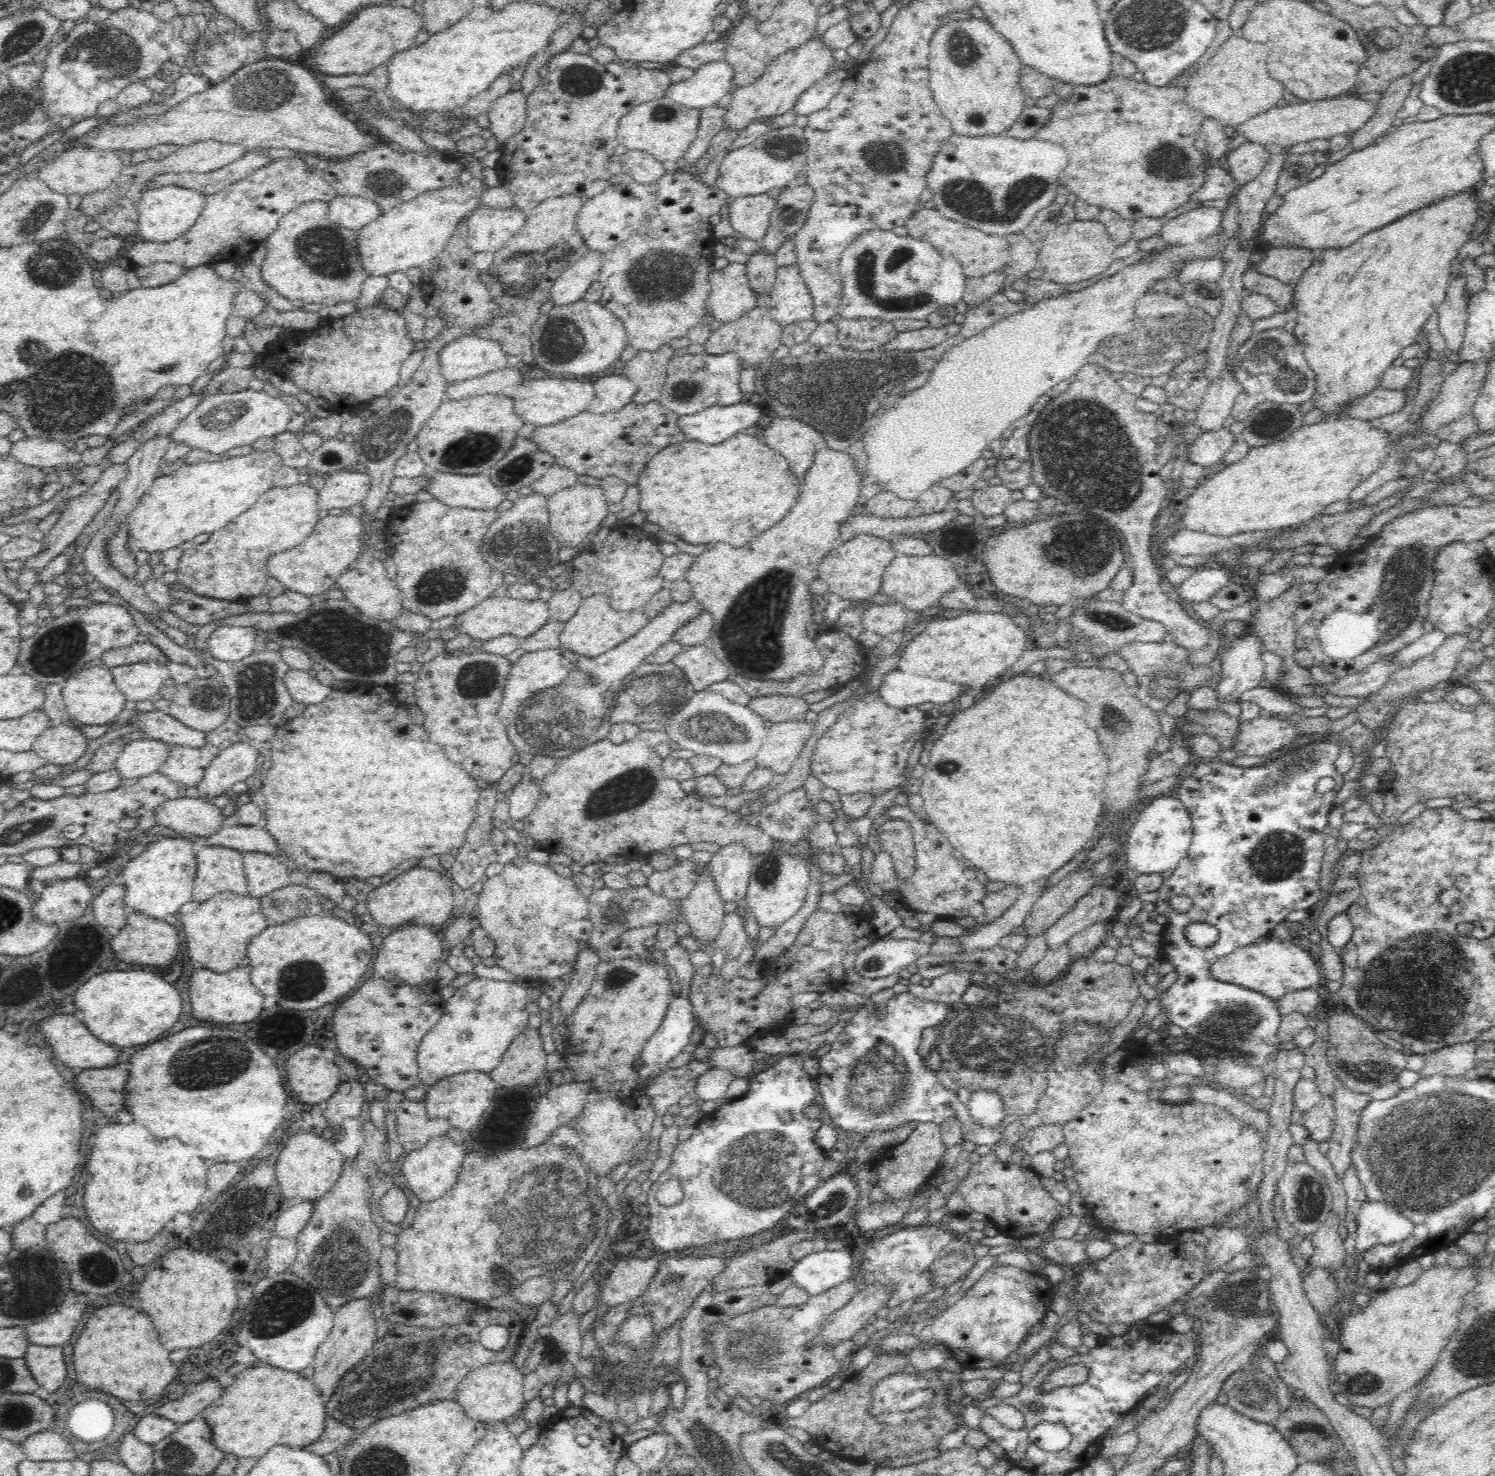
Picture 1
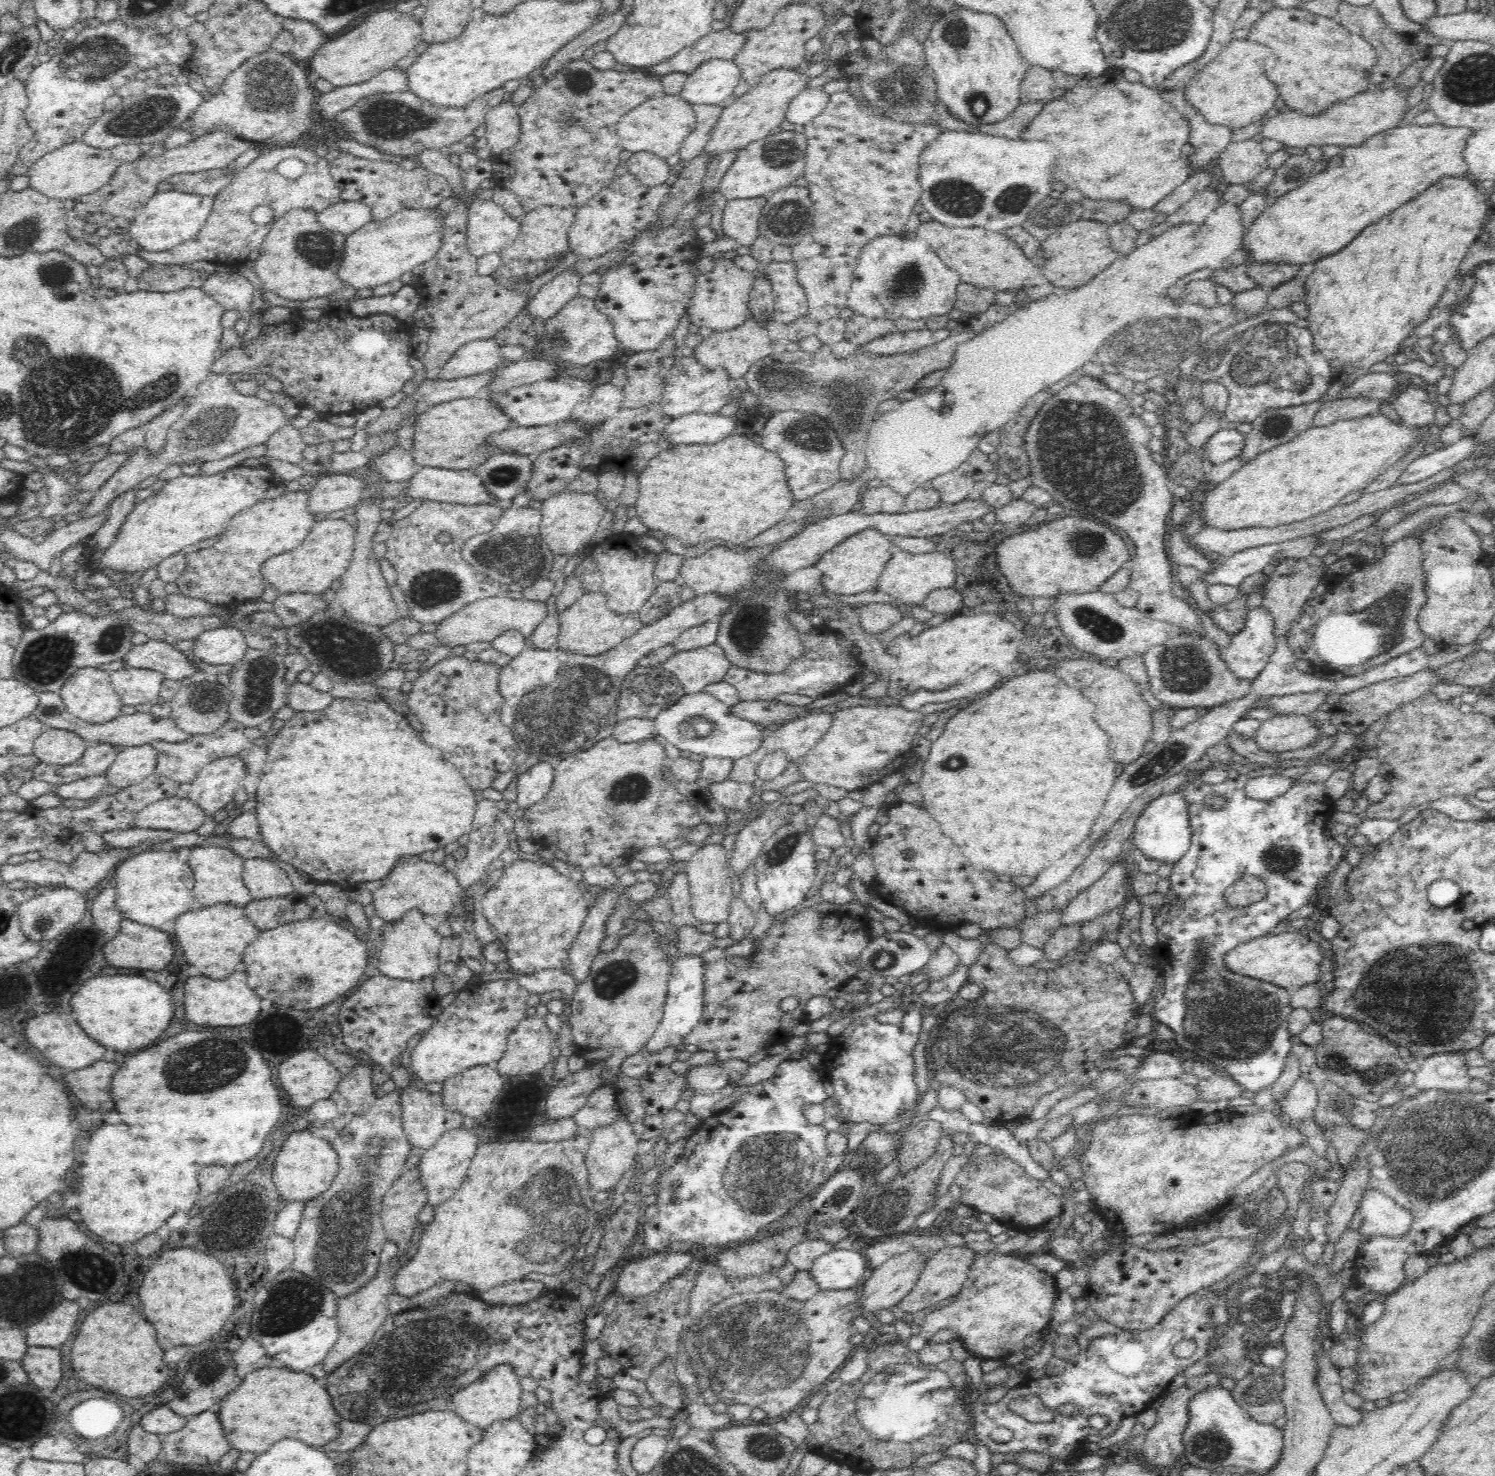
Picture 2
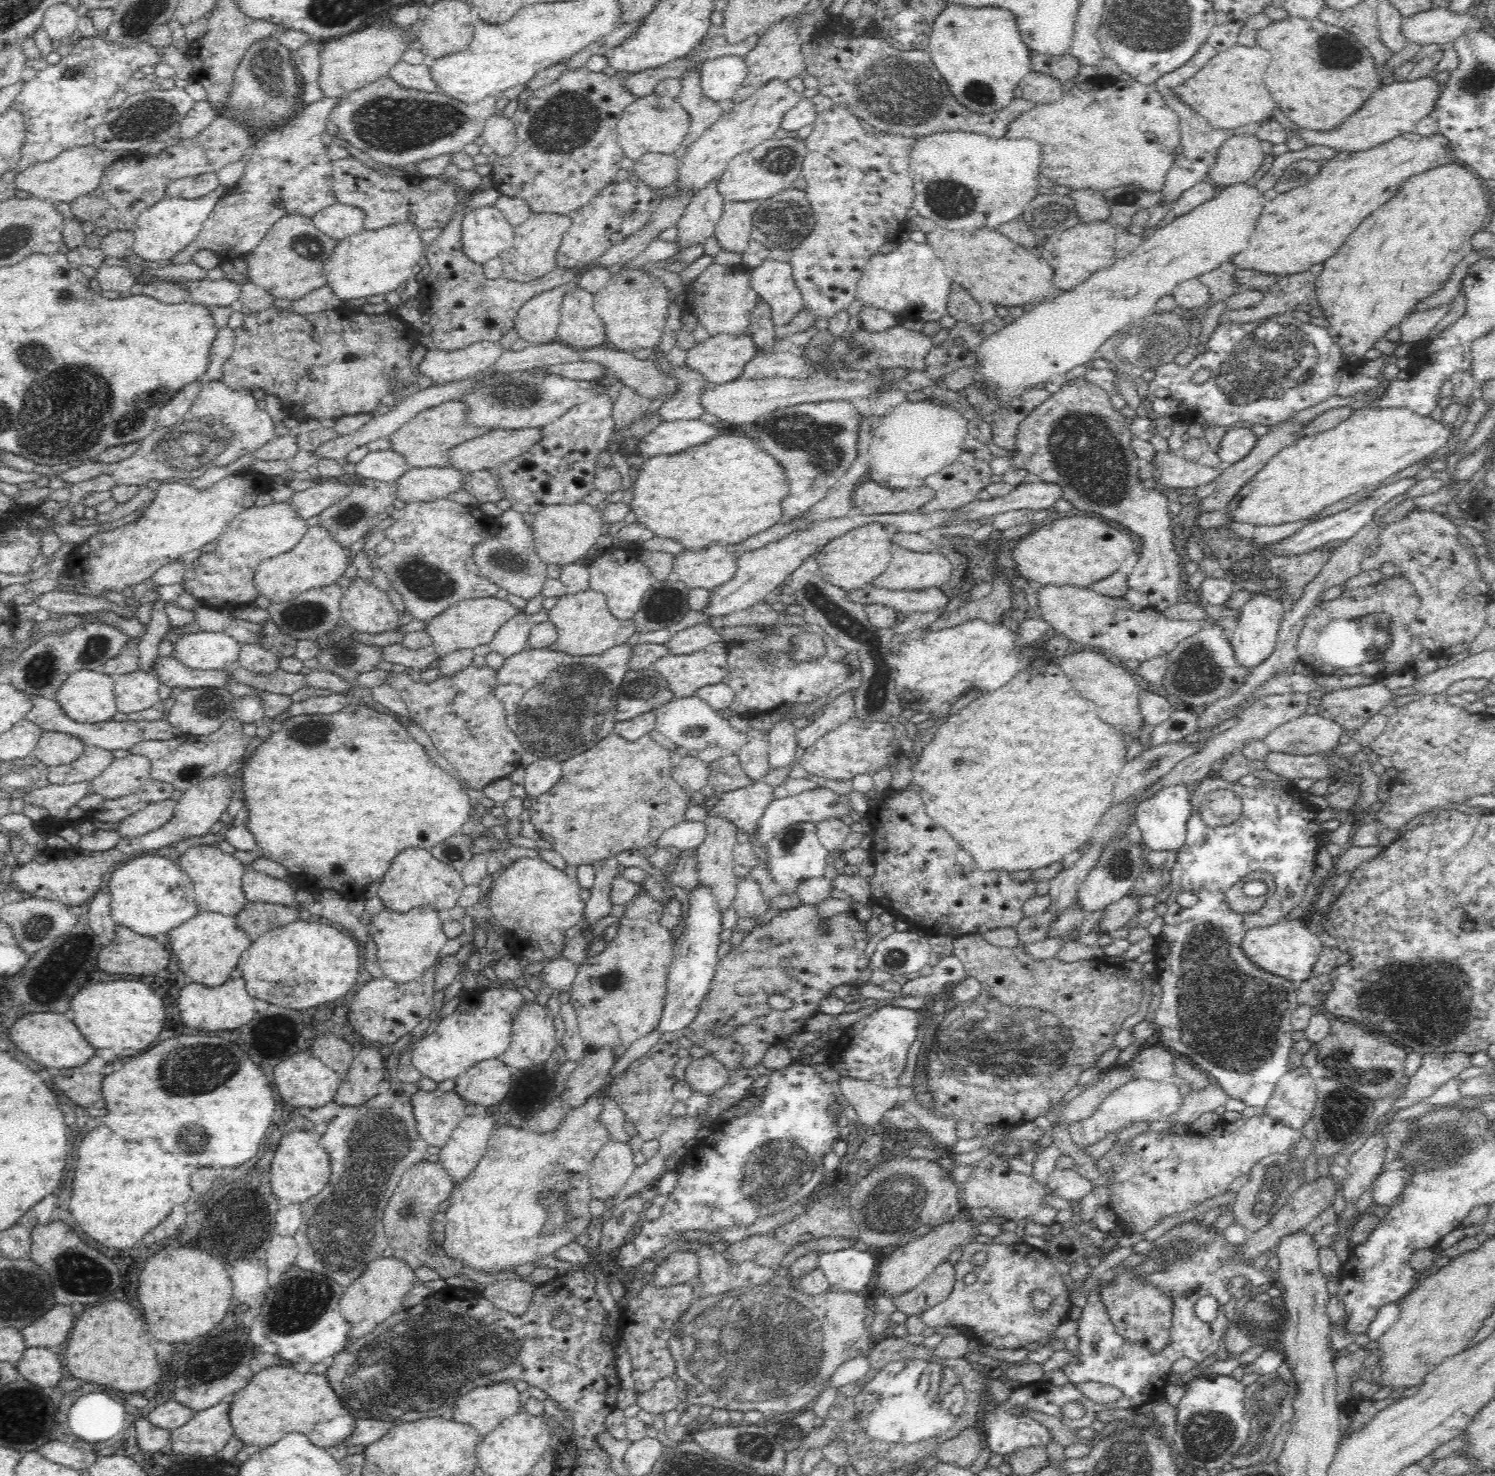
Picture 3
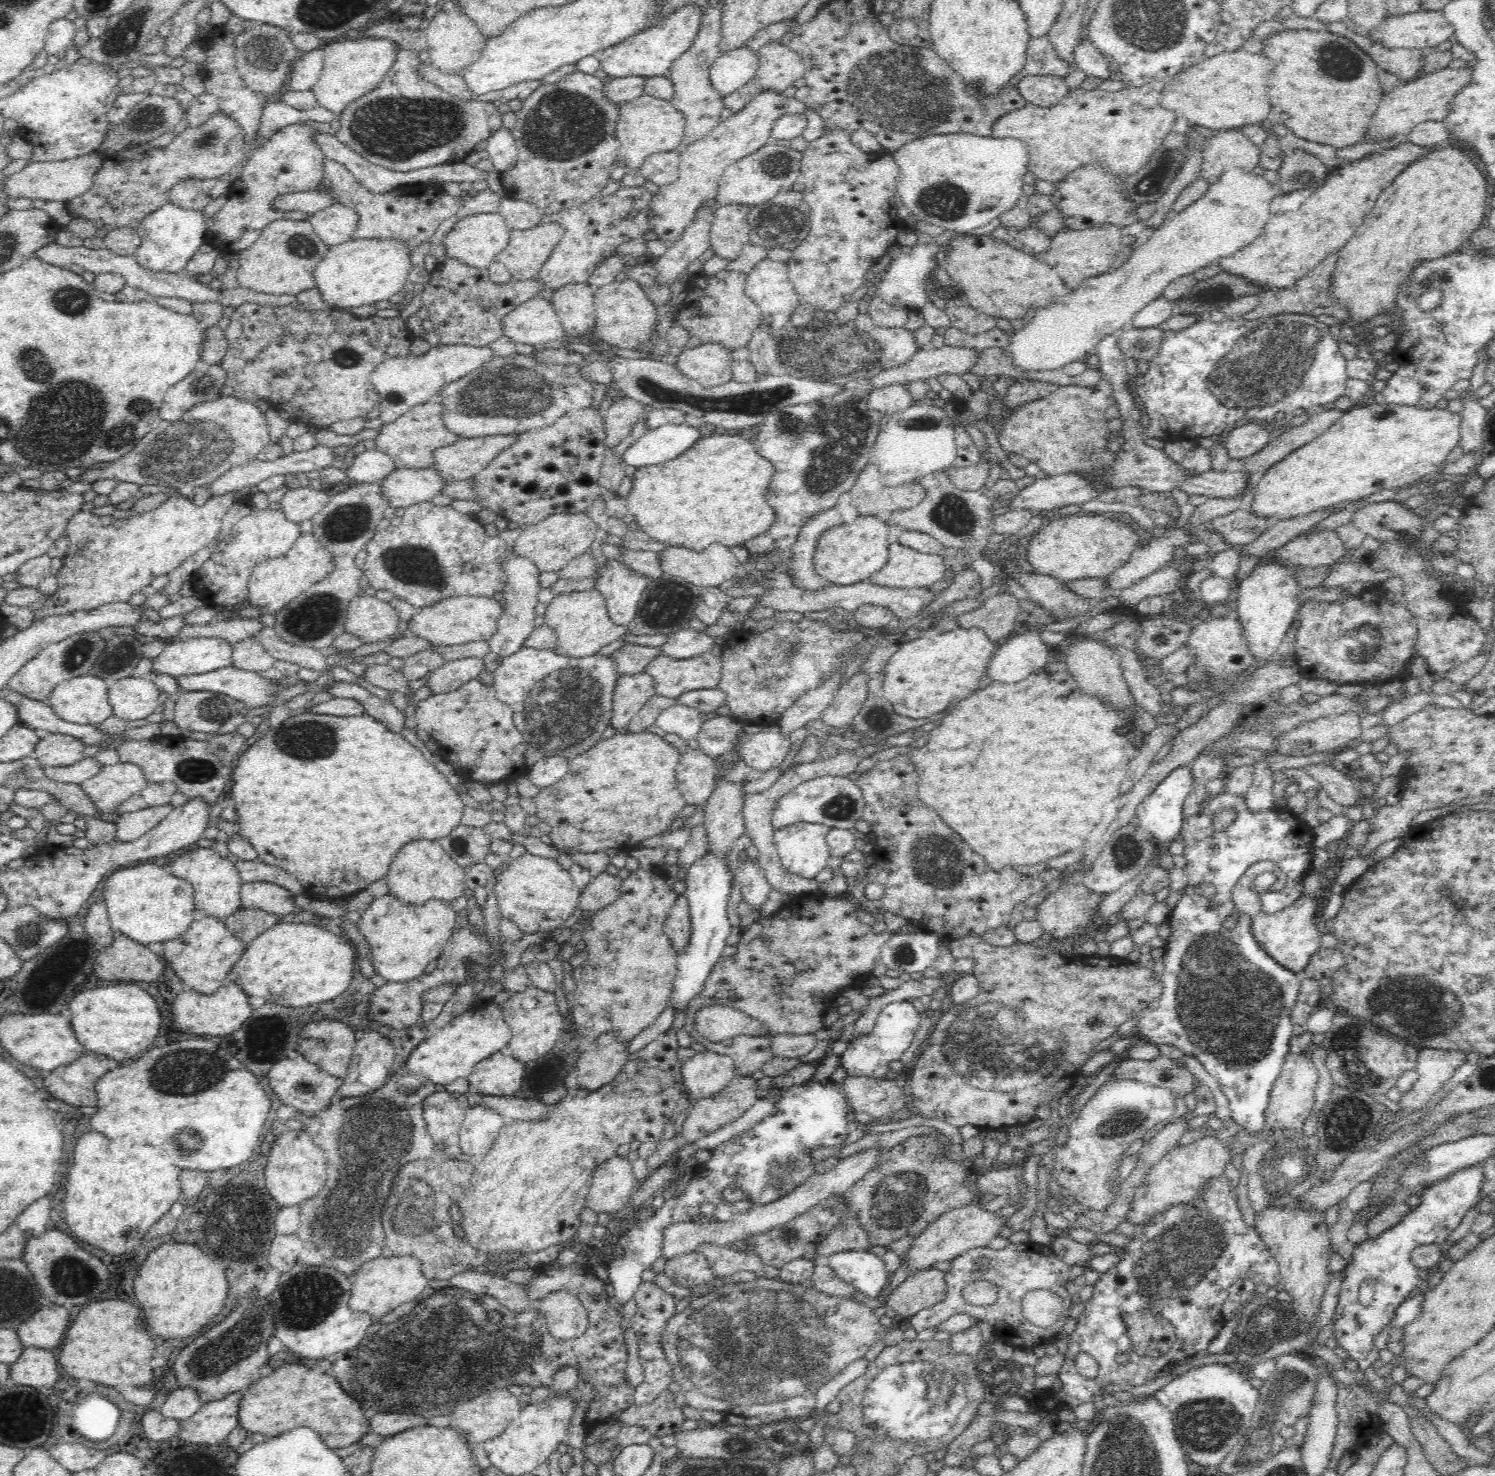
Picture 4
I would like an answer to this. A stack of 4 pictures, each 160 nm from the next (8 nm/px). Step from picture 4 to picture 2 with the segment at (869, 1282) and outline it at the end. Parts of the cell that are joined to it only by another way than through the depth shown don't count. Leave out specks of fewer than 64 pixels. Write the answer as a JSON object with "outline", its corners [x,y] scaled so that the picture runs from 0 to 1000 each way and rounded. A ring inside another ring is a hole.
{"outline":[[[557,846],[544,854],[540,862],[549,874],[575,873],[577,869],[581,855],[577,847]]]}

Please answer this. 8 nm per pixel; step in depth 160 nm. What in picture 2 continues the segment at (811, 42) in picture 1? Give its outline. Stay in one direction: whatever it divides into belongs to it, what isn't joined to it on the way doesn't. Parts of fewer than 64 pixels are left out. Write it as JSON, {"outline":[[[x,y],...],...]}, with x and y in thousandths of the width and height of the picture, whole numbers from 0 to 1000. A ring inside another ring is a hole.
{"outline":[[[520,46],[513,49],[502,62],[492,66],[489,71],[484,73],[471,100],[471,105],[474,105],[474,111],[481,104],[499,100],[502,96],[512,93],[515,88],[524,83],[530,67],[540,59],[540,54],[540,51],[533,46]]]}

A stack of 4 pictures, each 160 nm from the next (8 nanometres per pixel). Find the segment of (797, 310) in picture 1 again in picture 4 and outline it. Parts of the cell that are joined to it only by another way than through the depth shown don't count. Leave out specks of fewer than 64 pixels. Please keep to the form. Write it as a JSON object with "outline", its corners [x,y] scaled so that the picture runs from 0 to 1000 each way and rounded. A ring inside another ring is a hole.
{"outline":[[[514,174],[500,186],[498,198],[508,209],[510,218],[520,224],[529,217],[535,203],[528,190],[526,178]]]}

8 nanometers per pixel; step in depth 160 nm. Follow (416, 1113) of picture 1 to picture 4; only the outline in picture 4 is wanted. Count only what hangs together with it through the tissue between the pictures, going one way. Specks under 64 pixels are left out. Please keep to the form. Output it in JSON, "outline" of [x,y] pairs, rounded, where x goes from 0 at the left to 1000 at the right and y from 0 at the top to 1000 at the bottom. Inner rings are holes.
{"outline":[[[291,740],[283,745],[283,755],[287,770],[292,775],[298,775],[307,769],[313,752],[310,741]]]}

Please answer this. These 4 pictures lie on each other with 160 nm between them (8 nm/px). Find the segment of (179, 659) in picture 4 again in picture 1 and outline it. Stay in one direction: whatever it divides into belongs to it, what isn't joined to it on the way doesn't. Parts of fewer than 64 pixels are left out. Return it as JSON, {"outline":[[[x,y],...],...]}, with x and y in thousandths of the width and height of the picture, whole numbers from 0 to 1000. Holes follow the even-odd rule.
{"outline":[[[148,423],[138,434],[138,439],[143,446],[159,449],[168,444],[172,438],[171,425]]]}

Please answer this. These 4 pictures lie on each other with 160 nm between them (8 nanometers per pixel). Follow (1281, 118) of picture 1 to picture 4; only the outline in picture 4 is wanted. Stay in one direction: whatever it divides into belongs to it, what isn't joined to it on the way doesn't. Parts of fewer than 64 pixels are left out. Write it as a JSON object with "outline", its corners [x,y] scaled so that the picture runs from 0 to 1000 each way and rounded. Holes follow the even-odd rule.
{"outline":[[[973,43],[961,49],[951,50],[940,56],[936,57],[930,62],[925,63],[922,73],[914,85],[914,95],[927,95],[934,91],[942,91],[948,85],[954,82],[965,82],[969,79],[971,69],[975,62],[985,54],[985,48],[979,43]]]}

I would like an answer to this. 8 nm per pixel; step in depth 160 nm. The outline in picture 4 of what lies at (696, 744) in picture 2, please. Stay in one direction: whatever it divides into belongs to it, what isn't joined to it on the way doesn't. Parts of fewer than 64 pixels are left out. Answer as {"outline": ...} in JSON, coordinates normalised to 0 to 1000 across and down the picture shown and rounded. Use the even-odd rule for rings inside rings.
{"outline":[[[452,476],[445,480],[438,488],[438,492],[447,497],[452,497],[458,502],[464,501],[470,494],[470,484],[468,481]]]}

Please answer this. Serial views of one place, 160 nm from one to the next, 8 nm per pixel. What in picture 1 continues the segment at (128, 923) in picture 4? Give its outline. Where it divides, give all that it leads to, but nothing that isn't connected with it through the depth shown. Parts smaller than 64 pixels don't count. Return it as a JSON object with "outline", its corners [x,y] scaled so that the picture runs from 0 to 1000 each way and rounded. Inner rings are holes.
{"outline":[[[107,567],[98,572],[98,575],[86,582],[81,591],[84,601],[84,613],[86,617],[99,619],[109,623],[120,617],[122,612],[129,610],[129,602],[132,593],[131,578],[128,570],[124,567]]]}

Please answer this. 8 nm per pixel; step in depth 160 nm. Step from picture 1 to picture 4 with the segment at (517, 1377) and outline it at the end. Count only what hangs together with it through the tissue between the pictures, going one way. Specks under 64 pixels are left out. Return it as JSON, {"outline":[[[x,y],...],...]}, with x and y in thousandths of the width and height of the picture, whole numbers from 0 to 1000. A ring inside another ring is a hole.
{"outline":[[[339,940],[330,941],[305,953],[301,966],[310,972],[314,978],[323,978],[337,970],[349,953]]]}

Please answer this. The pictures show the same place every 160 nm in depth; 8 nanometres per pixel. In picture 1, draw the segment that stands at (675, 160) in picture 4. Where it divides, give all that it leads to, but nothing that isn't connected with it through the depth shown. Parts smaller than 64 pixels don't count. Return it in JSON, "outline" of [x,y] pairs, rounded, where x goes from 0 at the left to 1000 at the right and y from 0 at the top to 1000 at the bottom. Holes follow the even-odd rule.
{"outline":[[[420,102],[415,106],[416,116],[427,125],[440,124],[445,118],[443,111],[435,104],[429,102]]]}

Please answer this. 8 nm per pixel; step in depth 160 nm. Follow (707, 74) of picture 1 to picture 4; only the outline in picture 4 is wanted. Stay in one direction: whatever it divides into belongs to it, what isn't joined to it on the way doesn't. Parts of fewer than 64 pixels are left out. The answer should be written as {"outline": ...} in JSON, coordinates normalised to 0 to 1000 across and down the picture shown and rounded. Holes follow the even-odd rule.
{"outline":[[[496,31],[482,36],[474,47],[476,60],[484,66],[501,56],[508,45],[506,35]]]}

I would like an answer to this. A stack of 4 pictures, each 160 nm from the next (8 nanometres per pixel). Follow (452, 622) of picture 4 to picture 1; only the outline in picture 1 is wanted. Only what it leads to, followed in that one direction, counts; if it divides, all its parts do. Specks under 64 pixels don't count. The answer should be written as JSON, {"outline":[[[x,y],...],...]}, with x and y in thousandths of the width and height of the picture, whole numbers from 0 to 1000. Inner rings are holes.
{"outline":[[[326,404],[321,409],[309,415],[305,418],[303,424],[305,424],[306,429],[310,429],[316,432],[316,434],[328,434],[336,430],[343,430],[346,432],[351,433],[360,428],[361,425],[369,419],[367,408],[360,405],[359,407],[345,406],[342,404]]]}

